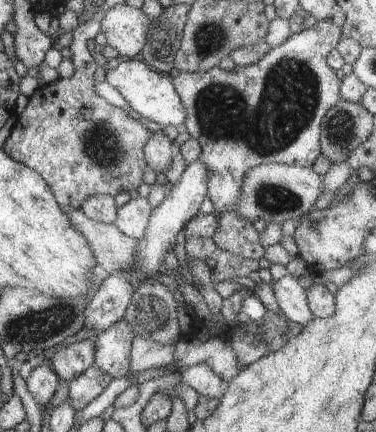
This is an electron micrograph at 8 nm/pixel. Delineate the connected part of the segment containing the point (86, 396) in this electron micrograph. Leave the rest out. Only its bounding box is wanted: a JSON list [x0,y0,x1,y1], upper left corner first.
[67,366,112,411]

